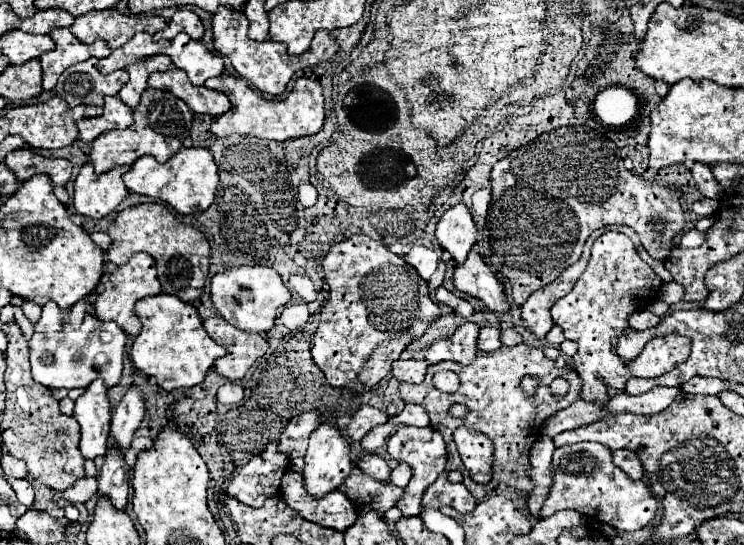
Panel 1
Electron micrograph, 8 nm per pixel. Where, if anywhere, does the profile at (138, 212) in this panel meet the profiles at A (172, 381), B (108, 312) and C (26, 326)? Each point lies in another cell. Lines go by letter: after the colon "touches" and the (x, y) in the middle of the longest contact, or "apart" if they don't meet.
A: touches (178, 297)
B: touches (154, 261)
C: apart

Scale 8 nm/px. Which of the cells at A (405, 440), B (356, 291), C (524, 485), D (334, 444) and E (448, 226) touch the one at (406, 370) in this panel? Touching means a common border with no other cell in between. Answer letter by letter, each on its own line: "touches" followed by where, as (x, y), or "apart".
A: apart
B: touches (392, 364)
C: touches (415, 383)
D: apart
E: apart

